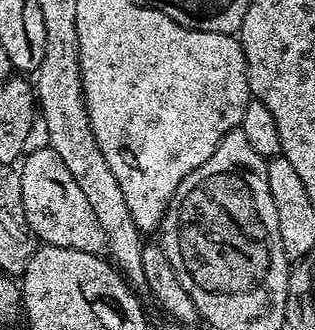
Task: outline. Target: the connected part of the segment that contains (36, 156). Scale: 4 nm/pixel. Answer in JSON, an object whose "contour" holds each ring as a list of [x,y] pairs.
{"contour":[[[41,145],[37,151],[31,151],[23,156],[18,170],[24,216],[32,234],[41,244],[49,247],[78,249],[82,253],[100,255],[106,248],[107,239],[78,181],[74,181],[70,169],[66,169],[62,157],[58,157],[52,147]]]}

